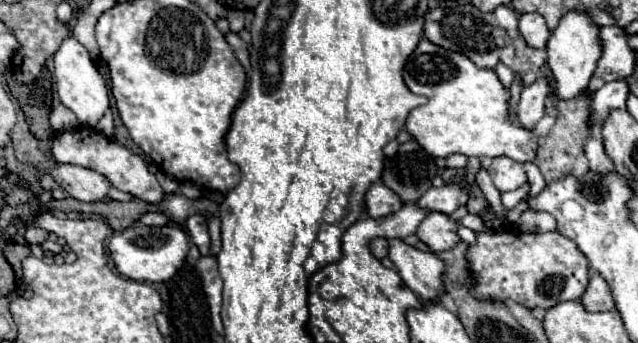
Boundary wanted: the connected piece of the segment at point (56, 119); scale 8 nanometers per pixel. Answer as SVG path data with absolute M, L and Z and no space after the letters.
M59 104L59 106L57 106L53 112L51 112L49 122L51 122L51 130L53 130L53 132L75 130L75 128L79 126L79 122L77 122L75 114L73 114L69 108L65 108L63 104Z

